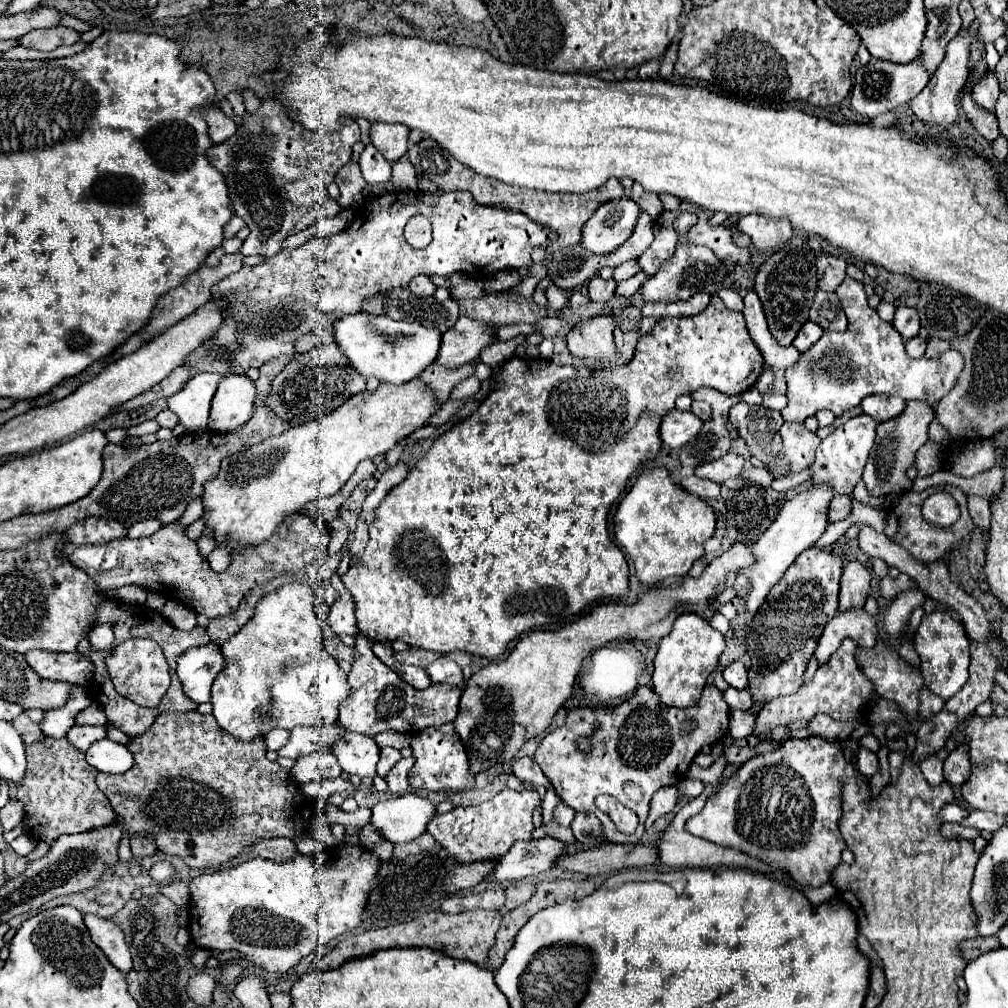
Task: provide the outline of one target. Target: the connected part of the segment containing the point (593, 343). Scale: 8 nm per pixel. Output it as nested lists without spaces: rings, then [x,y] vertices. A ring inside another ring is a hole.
[[[597,316],[575,324],[567,336],[569,352],[589,364],[605,364],[617,360],[617,346],[613,342],[615,320],[611,316]]]

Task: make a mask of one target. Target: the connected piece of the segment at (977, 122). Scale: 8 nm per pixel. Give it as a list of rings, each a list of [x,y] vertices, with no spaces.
[[[965,92],[963,98],[961,98],[961,106],[967,114],[967,118],[971,120],[971,124],[975,126],[975,130],[989,142],[993,142],[995,138],[999,138],[999,128],[997,128],[997,118],[995,114],[985,114],[985,110],[981,110],[973,98],[971,98],[971,92]]]

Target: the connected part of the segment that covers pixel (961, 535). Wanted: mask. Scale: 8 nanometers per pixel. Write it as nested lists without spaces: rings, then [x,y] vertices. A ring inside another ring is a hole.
[[[935,486],[935,488],[923,490],[923,492],[913,492],[913,490],[903,492],[903,494],[899,496],[899,502],[897,502],[897,504],[889,510],[889,514],[887,514],[885,536],[891,538],[891,540],[895,540],[895,536],[897,536],[897,544],[899,544],[901,548],[905,548],[915,560],[919,560],[919,562],[935,562],[935,560],[941,560],[941,558],[943,558],[947,552],[951,552],[953,548],[957,548],[965,538],[969,538],[971,530],[973,530],[973,520],[971,520],[969,512],[967,512],[967,496],[965,496],[959,488],[955,488],[955,486]],[[935,492],[947,492],[947,494],[951,494],[951,496],[959,502],[961,516],[959,516],[959,520],[957,520],[953,526],[949,526],[949,528],[937,528],[937,526],[931,526],[931,524],[927,524],[927,522],[923,520],[921,504],[923,504],[931,494],[935,494]]]

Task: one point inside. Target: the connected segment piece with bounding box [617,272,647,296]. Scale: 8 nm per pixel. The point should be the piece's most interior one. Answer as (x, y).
(629, 287)

